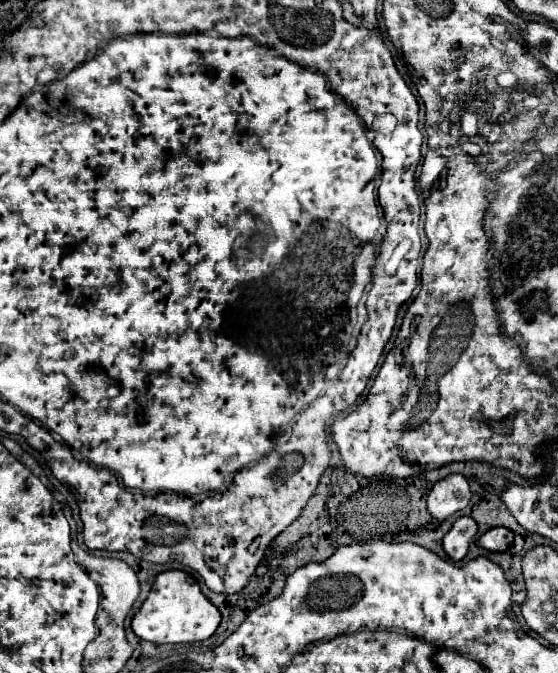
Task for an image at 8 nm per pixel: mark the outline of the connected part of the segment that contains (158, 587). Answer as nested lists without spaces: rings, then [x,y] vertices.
[[[170,569],[156,575],[148,599],[132,619],[132,631],[152,643],[192,643],[208,639],[220,625],[220,611],[208,601],[196,581],[190,581],[184,571]]]

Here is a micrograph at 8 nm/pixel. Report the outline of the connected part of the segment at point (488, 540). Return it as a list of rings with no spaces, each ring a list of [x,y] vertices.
[[[492,527],[484,535],[478,537],[476,545],[482,549],[488,549],[488,551],[506,551],[512,545],[512,539],[514,539],[514,533],[510,529]]]

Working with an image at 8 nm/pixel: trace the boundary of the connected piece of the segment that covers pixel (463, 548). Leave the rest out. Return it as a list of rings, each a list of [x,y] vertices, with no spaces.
[[[458,517],[456,523],[452,525],[452,529],[442,539],[446,555],[454,561],[460,561],[466,555],[468,543],[476,535],[476,531],[478,531],[478,527],[472,517]]]

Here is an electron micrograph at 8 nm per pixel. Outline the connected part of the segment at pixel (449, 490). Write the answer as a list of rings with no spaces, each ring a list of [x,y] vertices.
[[[452,473],[446,475],[444,479],[436,481],[434,487],[428,493],[428,511],[434,519],[444,521],[450,515],[454,515],[456,511],[464,509],[470,501],[470,487],[464,475],[460,473]]]

